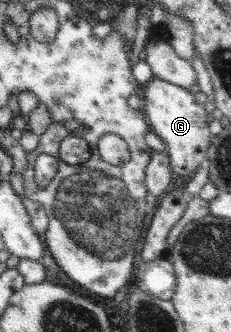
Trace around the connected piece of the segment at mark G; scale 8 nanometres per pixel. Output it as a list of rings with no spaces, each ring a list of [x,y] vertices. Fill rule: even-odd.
[[[153,76],[152,81],[144,84],[141,111],[149,119],[154,133],[166,144],[165,152],[170,161],[170,170],[180,177],[190,177],[198,167],[206,162],[209,143],[212,134],[206,120],[204,106],[196,103],[193,95],[184,87],[166,83],[159,77]]]

